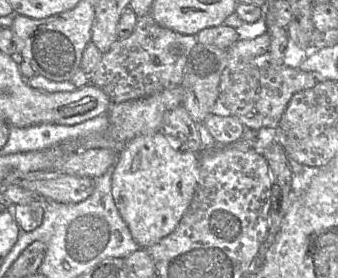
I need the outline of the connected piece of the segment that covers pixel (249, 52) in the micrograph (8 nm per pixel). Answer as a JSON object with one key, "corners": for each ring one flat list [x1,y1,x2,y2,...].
{"corners":[[264,33,250,40,238,40,227,50,227,67,221,75,219,91,224,91,229,85,231,74,257,67,253,65,253,60,265,54,270,46,270,35]]}

